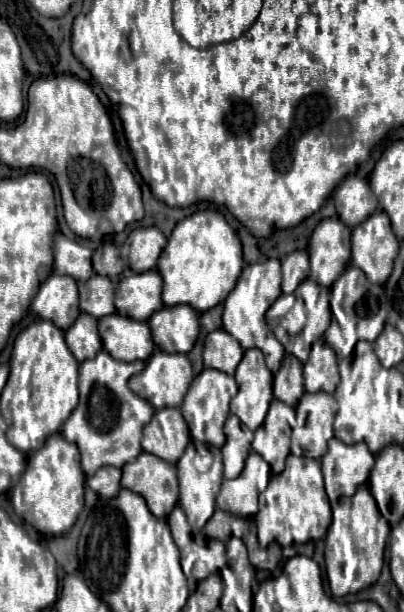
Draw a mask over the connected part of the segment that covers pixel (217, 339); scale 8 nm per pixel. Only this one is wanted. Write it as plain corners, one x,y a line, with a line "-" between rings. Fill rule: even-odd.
224,329
212,331
204,341
204,367
234,375
242,355
240,343

